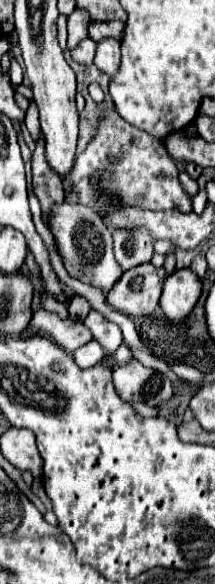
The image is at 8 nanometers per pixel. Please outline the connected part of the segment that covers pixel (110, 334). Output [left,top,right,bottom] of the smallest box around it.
[83,309,123,369]

